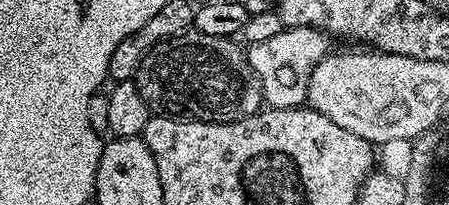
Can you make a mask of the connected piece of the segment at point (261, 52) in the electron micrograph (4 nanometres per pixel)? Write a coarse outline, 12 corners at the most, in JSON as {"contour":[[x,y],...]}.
{"contour":[[285,28],[248,45],[269,108],[306,101],[326,51],[320,28]]}

